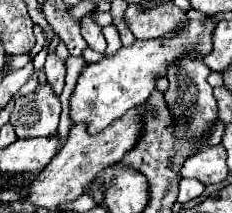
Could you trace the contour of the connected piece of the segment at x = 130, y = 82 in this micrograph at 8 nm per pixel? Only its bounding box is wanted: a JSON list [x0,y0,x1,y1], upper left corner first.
[69,17,215,135]

